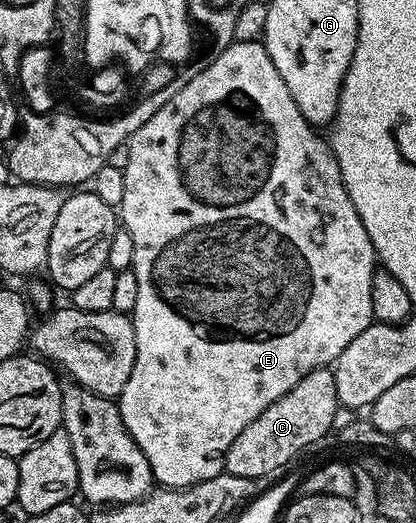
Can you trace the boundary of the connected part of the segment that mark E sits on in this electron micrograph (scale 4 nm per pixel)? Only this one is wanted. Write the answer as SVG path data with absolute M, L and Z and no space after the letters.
M234 41L229 44L227 49L217 51L214 56L213 63L207 64L198 75L190 74L187 85L183 85L183 89L179 89L179 93L175 93L175 97L171 97L171 101L167 101L167 105L163 105L163 109L159 109L159 113L155 113L155 117L151 117L151 121L147 121L147 125L135 129L133 136L127 140L131 157L128 158L124 171L123 201L119 208L120 226L127 233L131 233L131 241L135 244L135 257L131 270L135 273L135 278L139 280L139 298L135 301L135 309L131 316L135 329L137 360L131 369L131 377L127 377L127 385L123 385L119 396L121 416L127 433L131 433L135 445L139 445L143 457L147 457L153 470L154 480L160 486L178 489L214 479L216 475L222 474L225 471L225 454L227 449L231 449L231 441L235 441L235 437L239 437L239 433L243 433L243 429L247 429L247 425L251 425L251 421L255 421L255 417L259 417L259 413L263 413L263 409L267 409L267 405L279 401L279 397L283 397L283 393L295 389L295 385L299 385L299 381L303 377L307 377L307 373L320 367L336 364L343 349L347 349L347 345L351 345L351 341L355 341L355 337L359 337L359 333L363 333L363 329L367 329L369 324L374 322L371 309L371 277L379 263L377 252L371 245L371 237L367 237L367 229L363 229L363 221L345 188L339 161L335 157L330 140L326 136L324 139L323 136L316 135L313 132L316 131L314 124L308 123L303 117L303 113L299 113L299 105L295 105L295 97L291 97L291 89L287 89L287 85L283 85L283 77L279 77L279 69L275 69L275 61L271 61L264 42L238 43Z

